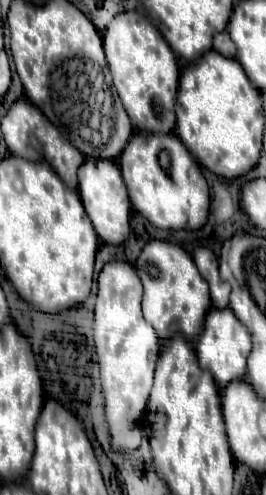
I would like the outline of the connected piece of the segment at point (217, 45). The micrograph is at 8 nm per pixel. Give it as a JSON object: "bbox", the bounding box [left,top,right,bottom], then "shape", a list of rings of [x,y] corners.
{"bbox":[214,32,236,58],"shape":[[[220,32],[214,36],[214,50],[220,52],[222,56],[228,56],[228,58],[236,56],[236,46],[232,44],[232,40],[226,32]]]}

